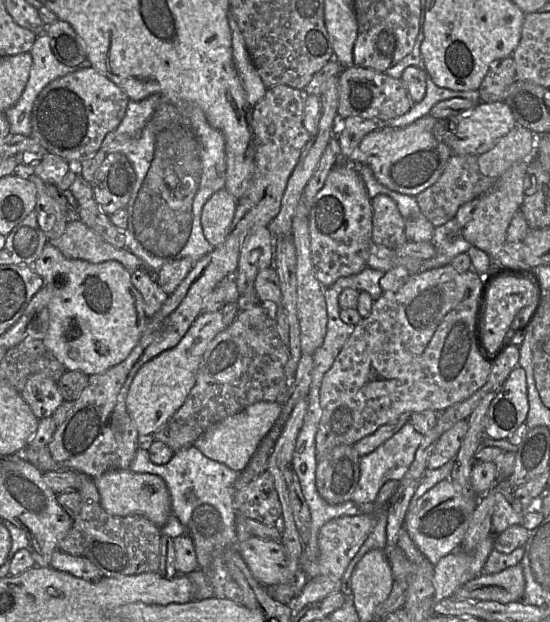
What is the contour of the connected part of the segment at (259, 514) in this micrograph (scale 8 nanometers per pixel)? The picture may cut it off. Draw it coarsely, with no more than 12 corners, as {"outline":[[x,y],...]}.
{"outline":[[266,470],[235,491],[233,508],[267,526],[281,504]]}

